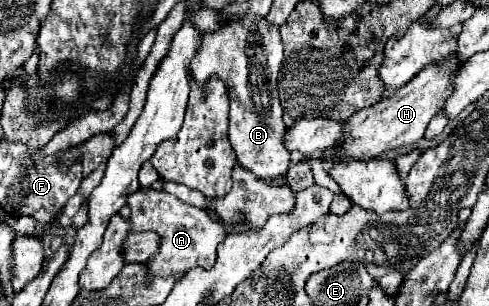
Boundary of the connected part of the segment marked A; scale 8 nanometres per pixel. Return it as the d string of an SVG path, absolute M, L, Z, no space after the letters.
M135 191L127 199L131 207L131 233L137 231L155 231L161 235L161 249L159 253L147 261L149 275L177 275L181 279L185 271L191 267L213 267L217 257L217 243L225 239L225 229L213 221L205 209L197 209L193 205L187 205L179 201L177 197L169 195L167 191Z

